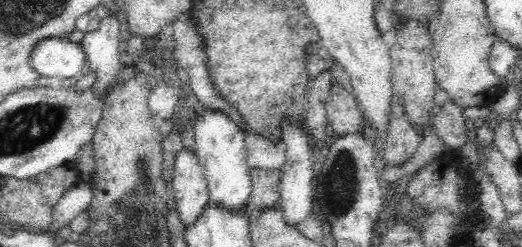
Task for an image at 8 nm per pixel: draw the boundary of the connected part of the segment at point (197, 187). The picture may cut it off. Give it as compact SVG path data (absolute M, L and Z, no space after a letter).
M183 148L174 161L172 183L176 212L183 225L195 223L210 203L204 171L191 149Z

